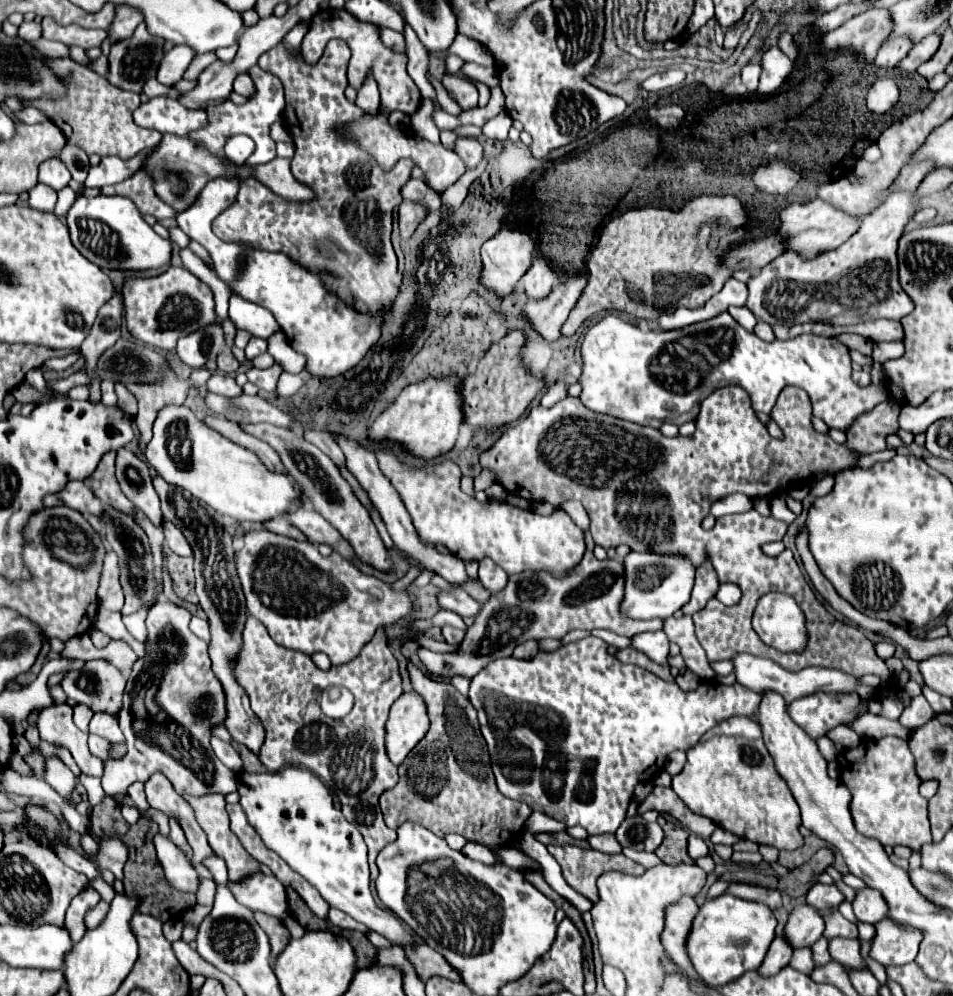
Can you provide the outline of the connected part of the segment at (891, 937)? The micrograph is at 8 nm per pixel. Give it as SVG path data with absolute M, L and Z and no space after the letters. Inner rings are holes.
M892 919L880 921L876 925L876 937L872 941L870 957L878 959L884 967L912 963L918 955L918 945L922 941L922 931Z

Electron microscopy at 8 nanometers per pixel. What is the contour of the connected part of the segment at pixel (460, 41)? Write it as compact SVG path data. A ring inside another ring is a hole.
M466 35L456 37L454 47L450 47L450 53L456 53L464 61L474 61L474 63L478 63L482 67L492 67L494 65L494 57L490 57L490 51L482 43L474 41L474 39L466 37Z

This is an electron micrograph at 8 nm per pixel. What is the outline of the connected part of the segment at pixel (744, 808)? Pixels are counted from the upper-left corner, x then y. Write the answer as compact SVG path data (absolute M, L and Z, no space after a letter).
M728 717L710 729L710 733L704 733L702 741L686 751L686 765L672 777L672 789L696 815L708 817L718 827L734 833L740 839L760 839L754 843L772 845L780 851L794 851L804 845L804 837L798 831L802 825L798 803L774 767L774 761L762 741L760 725L750 717Z

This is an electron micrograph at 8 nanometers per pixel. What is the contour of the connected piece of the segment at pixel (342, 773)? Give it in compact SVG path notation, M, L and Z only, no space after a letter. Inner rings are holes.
M250 615L244 629L244 647L234 671L266 729L258 759L268 771L278 771L286 765L306 767L336 791L342 813L358 827L368 845L370 879L374 881L378 877L378 851L396 839L396 831L386 827L378 807L378 797L398 783L396 765L384 751L384 723L392 703L402 695L402 679L386 631L378 629L354 661L322 671L308 655L274 643L262 621ZM330 685L346 687L354 695L354 707L344 719L332 719L320 711L318 697L322 687ZM354 749L360 749L360 755L350 755Z

